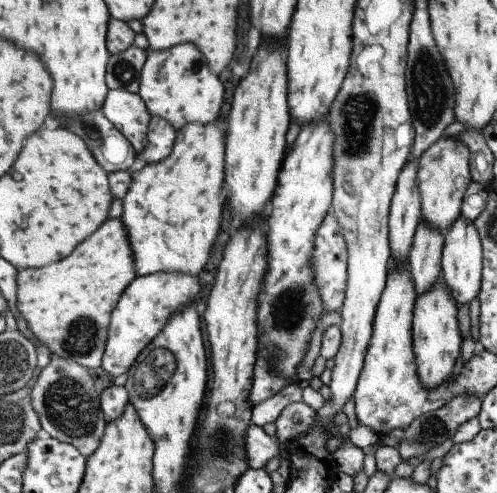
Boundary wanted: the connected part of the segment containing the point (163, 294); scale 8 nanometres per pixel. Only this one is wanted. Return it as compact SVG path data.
M159 271L153 274L135 277L132 282L125 287L115 308L111 311L100 367L113 377L127 372L137 358L137 355L147 346L147 343L151 342L151 340L161 332L165 324L168 323L173 311L181 307L187 307L189 304L194 306L193 298L197 296L197 292L199 292L199 282L197 282L195 276L191 276L190 274Z

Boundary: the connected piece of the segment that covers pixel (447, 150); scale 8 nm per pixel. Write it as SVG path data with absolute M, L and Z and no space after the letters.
M439 137L429 148L426 148L418 158L418 169L416 181L420 198L420 221L427 223L430 227L436 228L441 234L445 232L449 225L460 215L460 206L463 193L469 184L469 162L468 148L465 144L457 141L453 137Z

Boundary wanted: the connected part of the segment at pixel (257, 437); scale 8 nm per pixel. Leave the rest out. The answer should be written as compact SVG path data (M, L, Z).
M249 422L244 430L246 466L264 469L265 463L277 456L277 446L275 438L268 436L260 426Z

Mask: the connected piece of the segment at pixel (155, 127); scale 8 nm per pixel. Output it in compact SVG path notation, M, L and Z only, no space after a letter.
M151 116L146 135L146 147L136 154L137 166L163 160L171 152L176 130L165 119Z

